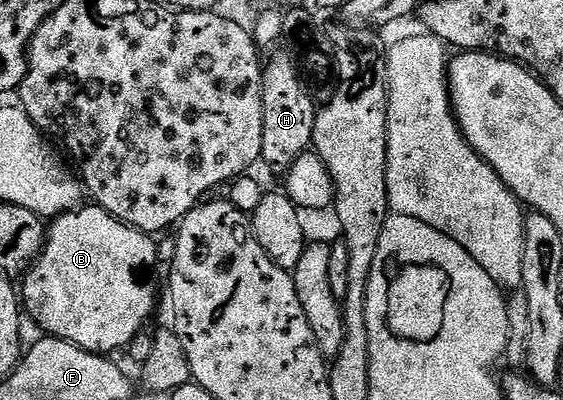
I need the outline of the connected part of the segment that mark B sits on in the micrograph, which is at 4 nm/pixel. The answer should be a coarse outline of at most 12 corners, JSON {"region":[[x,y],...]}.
{"region":[[82,206],[20,285],[42,333],[113,354],[157,304],[150,233]]}

